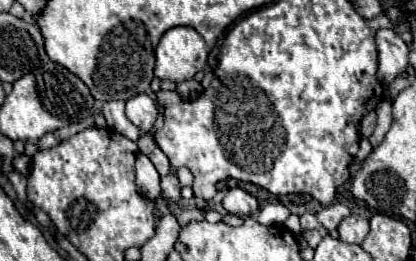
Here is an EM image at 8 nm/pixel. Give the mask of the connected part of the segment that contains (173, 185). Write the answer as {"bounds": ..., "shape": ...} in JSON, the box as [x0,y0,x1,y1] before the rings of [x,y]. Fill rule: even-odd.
{"bounds":[162,172,180,200],"shape":[[[170,172],[168,176],[162,178],[162,196],[166,200],[178,200],[180,198],[180,184],[174,172]]]}

